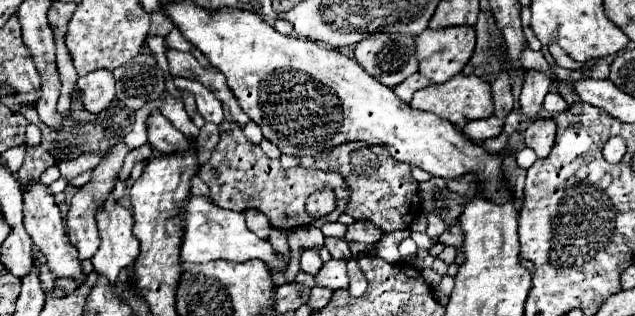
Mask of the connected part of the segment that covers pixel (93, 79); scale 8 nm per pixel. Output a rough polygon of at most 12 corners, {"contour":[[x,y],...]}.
{"contour":[[106,68],[78,78],[82,106],[100,112],[114,100]]}

